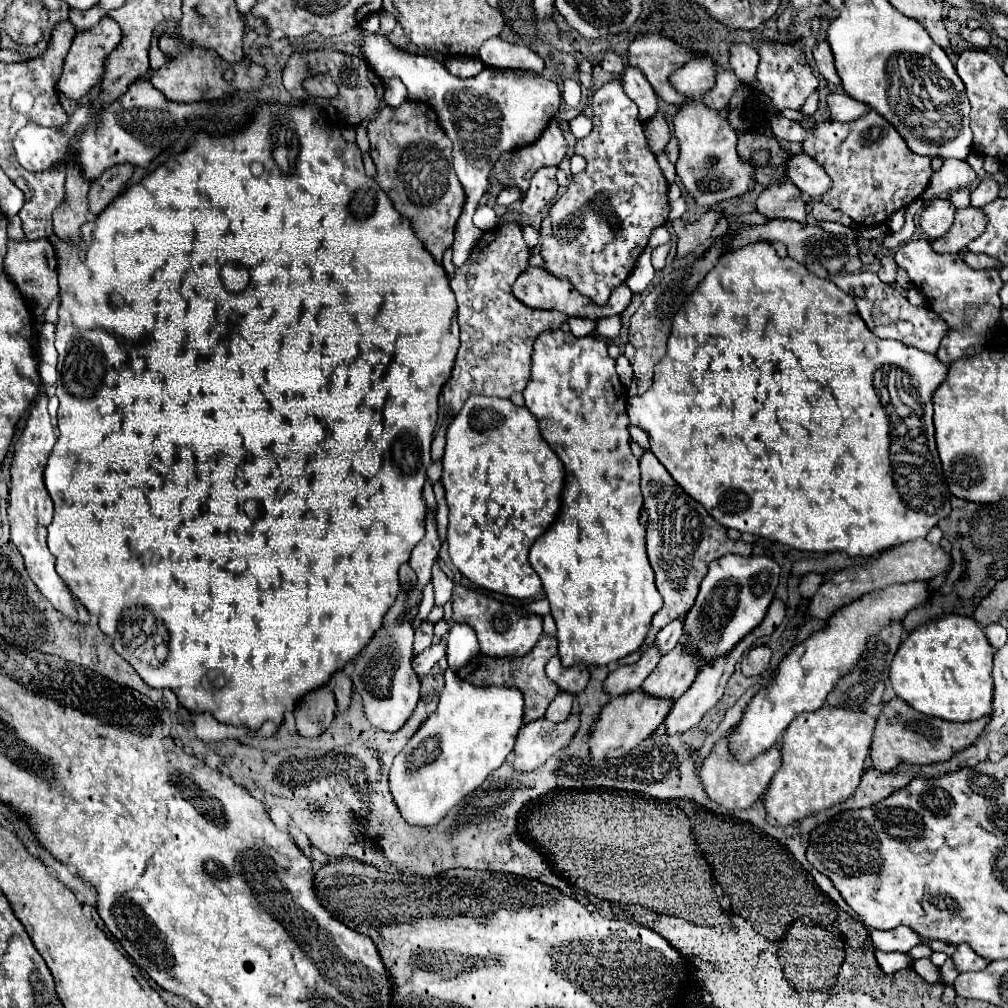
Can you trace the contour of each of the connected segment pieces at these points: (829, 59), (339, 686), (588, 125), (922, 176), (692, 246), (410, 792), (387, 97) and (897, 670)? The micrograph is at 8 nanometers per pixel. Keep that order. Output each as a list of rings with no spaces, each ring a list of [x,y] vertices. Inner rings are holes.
[[[820,40],[816,44],[816,48],[812,50],[814,54],[814,60],[816,60],[816,66],[818,66],[818,72],[830,82],[830,84],[840,84],[840,76],[836,74],[836,68],[834,68],[834,56],[832,56],[832,50],[828,46],[826,40]]]
[[[344,670],[334,674],[334,696],[336,696],[336,704],[338,710],[346,710],[350,706],[350,696],[352,696],[352,682],[348,678],[348,674],[344,674]]]
[[[580,114],[578,118],[570,120],[570,128],[572,128],[576,138],[584,138],[584,136],[588,136],[592,132],[592,120],[588,116]]]
[[[763,97],[761,102],[774,136],[788,142],[800,142],[802,150],[830,174],[832,186],[822,196],[822,202],[844,212],[858,226],[884,224],[890,214],[912,204],[930,184],[930,158],[912,154],[902,136],[874,110],[852,122],[842,124],[828,120],[806,130],[798,122],[774,112],[769,98]]]
[[[708,210],[700,216],[700,220],[692,224],[686,224],[684,220],[674,220],[672,226],[678,226],[678,258],[700,250],[702,244],[706,244],[712,236],[712,230],[722,216],[724,214],[720,210]]]
[[[450,668],[446,670],[446,686],[440,694],[436,712],[410,738],[406,748],[394,758],[390,770],[390,792],[406,822],[414,826],[438,824],[468,792],[482,786],[492,770],[496,770],[516,744],[518,730],[524,724],[524,696],[518,688],[474,686],[460,680]]]
[[[388,78],[384,80],[384,102],[388,106],[400,106],[408,96],[406,96],[406,88],[402,82],[398,82],[396,78]]]
[[[946,614],[908,634],[892,660],[890,682],[898,698],[926,716],[972,722],[992,712],[992,656],[994,650],[974,618]]]

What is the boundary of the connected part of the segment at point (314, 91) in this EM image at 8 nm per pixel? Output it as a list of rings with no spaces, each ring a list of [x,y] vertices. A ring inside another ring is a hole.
[[[316,74],[312,78],[308,78],[304,82],[304,88],[308,90],[310,96],[324,96],[324,98],[332,98],[338,94],[338,88],[336,84],[332,82],[330,76],[324,76],[324,74]]]

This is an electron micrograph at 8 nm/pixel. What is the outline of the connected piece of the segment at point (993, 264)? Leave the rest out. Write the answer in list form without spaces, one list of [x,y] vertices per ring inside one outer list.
[[[966,252],[964,254],[964,260],[968,266],[972,266],[974,270],[986,270],[986,268],[1002,268],[998,264],[998,260],[992,260],[990,256],[986,254],[972,254],[972,252]]]

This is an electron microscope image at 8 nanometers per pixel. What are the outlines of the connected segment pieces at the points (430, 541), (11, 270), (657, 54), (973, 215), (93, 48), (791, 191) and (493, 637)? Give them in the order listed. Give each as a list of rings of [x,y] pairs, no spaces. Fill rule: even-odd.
[[[428,512],[426,516],[426,536],[416,544],[416,548],[412,550],[412,556],[408,560],[410,568],[416,572],[418,582],[416,586],[408,592],[408,602],[416,604],[422,598],[422,588],[432,580],[432,564],[438,558],[438,550],[440,550],[440,540],[436,534],[436,520],[434,514]]]
[[[10,240],[8,242],[8,254],[4,258],[4,270],[14,280],[18,290],[24,298],[36,300],[34,316],[44,322],[44,310],[52,302],[52,298],[58,296],[58,274],[56,274],[56,252],[50,244],[50,240]]]
[[[644,34],[638,36],[634,42],[630,42],[628,48],[628,62],[630,66],[636,66],[644,72],[648,82],[652,84],[654,92],[670,102],[670,104],[686,104],[686,96],[682,96],[676,88],[670,84],[670,74],[682,64],[686,64],[696,52],[688,46],[680,46],[664,36],[658,34]]]
[[[972,206],[958,210],[954,224],[946,232],[946,236],[930,242],[934,252],[946,254],[946,252],[960,252],[962,248],[966,248],[986,228],[986,216],[982,216],[982,214],[984,212],[980,208],[972,208]]]
[[[104,16],[96,26],[88,28],[88,30],[76,32],[72,48],[64,60],[62,76],[58,80],[58,92],[70,100],[80,100],[90,88],[94,88],[102,80],[104,60],[118,46],[118,42],[120,42],[120,28],[110,16]]]
[[[790,180],[766,186],[756,200],[756,208],[768,220],[788,218],[806,222],[806,210],[804,202],[800,200],[800,190]]]
[[[462,584],[454,586],[452,592],[452,604],[454,604],[454,622],[468,624],[480,644],[480,652],[486,656],[524,656],[528,654],[534,644],[538,642],[542,634],[542,618],[536,614],[530,616],[516,616],[516,614],[506,614],[498,602],[492,598],[466,588]]]

